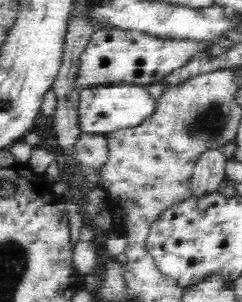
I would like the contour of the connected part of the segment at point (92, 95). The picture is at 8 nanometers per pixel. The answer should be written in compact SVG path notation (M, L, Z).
M119 83L96 90L83 90L78 104L80 129L85 134L106 136L123 128L138 127L156 112L156 106L158 99L152 98L152 94L142 86Z

